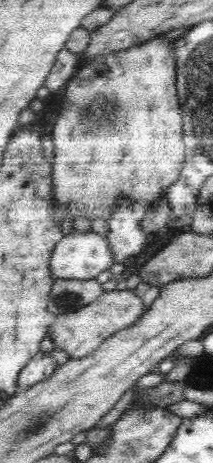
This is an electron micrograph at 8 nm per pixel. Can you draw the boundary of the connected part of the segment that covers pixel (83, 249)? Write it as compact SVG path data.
M72 230L68 236L64 236L57 242L51 258L50 274L54 281L62 279L95 279L100 272L110 269L115 264L114 250L104 236L94 232L76 232Z

